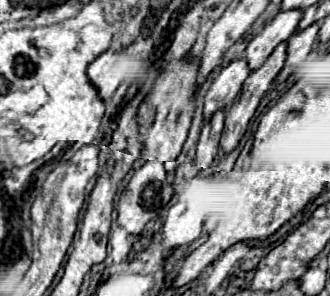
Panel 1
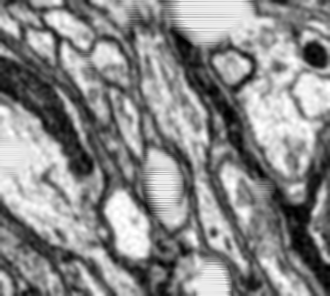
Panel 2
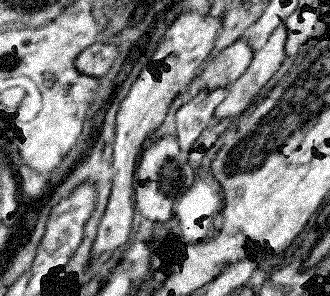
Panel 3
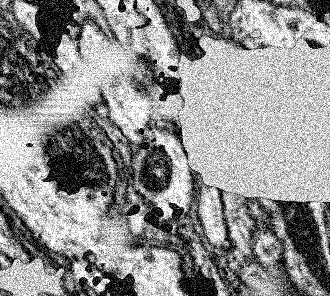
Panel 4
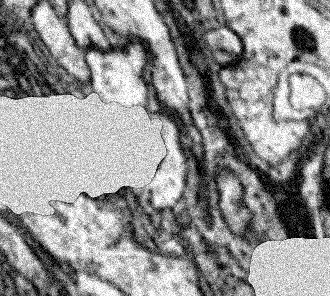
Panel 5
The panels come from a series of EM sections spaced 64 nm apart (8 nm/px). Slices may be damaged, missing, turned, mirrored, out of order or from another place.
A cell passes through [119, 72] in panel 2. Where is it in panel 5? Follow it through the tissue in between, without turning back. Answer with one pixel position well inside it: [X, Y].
[87, 33]

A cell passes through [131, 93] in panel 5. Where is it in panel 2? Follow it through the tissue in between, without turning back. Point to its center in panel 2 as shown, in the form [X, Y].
[127, 117]

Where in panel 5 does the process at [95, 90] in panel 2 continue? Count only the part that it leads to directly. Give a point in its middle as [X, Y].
[48, 24]

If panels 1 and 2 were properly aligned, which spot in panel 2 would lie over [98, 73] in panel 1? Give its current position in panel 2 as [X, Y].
[243, 70]

